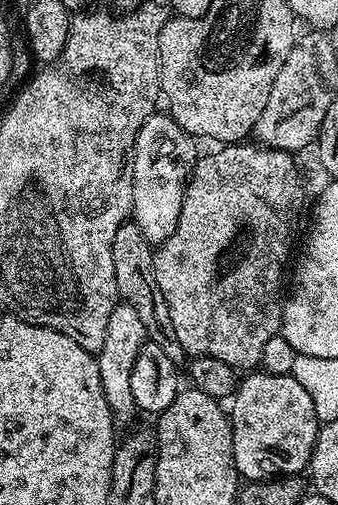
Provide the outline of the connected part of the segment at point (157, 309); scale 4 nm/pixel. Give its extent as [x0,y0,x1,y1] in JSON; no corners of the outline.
[112,220,188,364]

